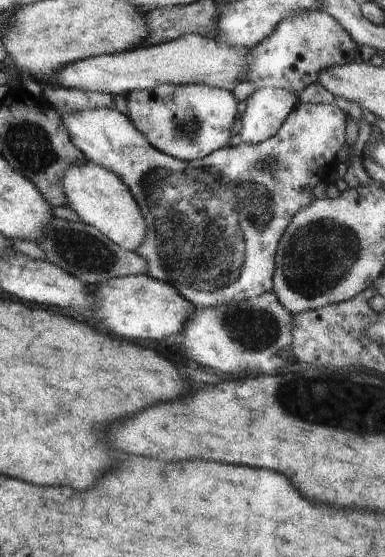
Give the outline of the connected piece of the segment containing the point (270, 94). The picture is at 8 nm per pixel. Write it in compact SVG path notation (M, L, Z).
M268 87L252 93L245 101L239 133L245 143L258 144L276 134L300 99L292 90Z

